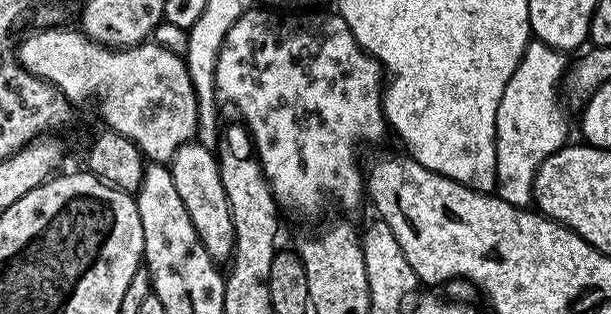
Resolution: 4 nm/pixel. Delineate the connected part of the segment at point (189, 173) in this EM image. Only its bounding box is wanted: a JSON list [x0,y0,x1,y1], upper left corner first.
[170,141,234,261]

